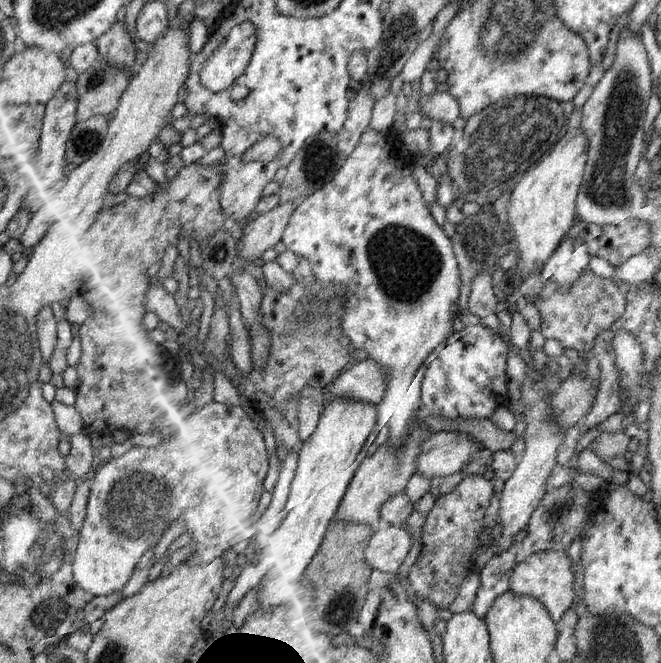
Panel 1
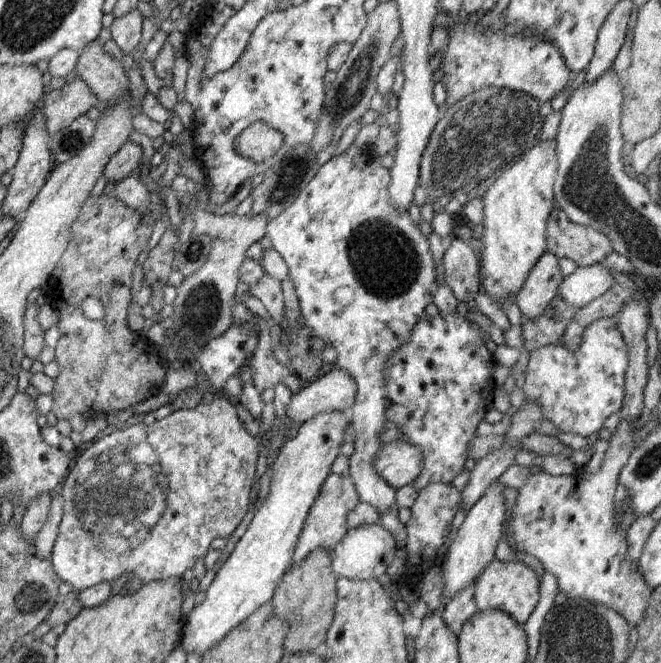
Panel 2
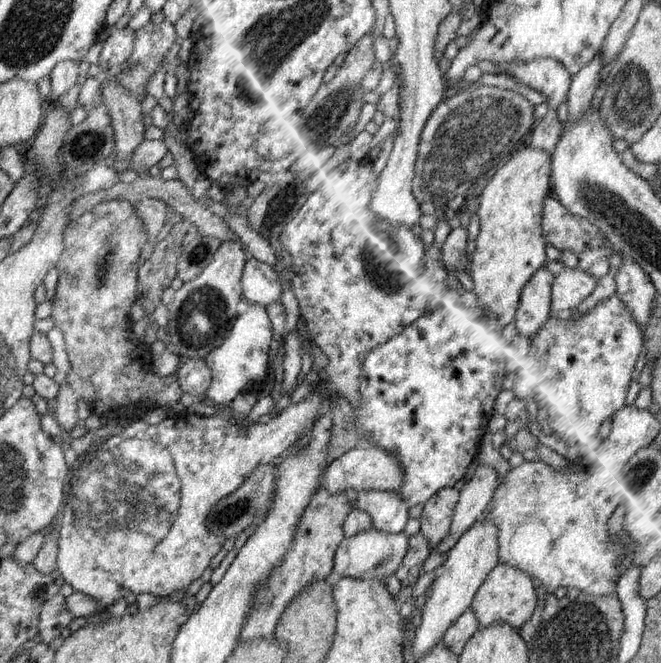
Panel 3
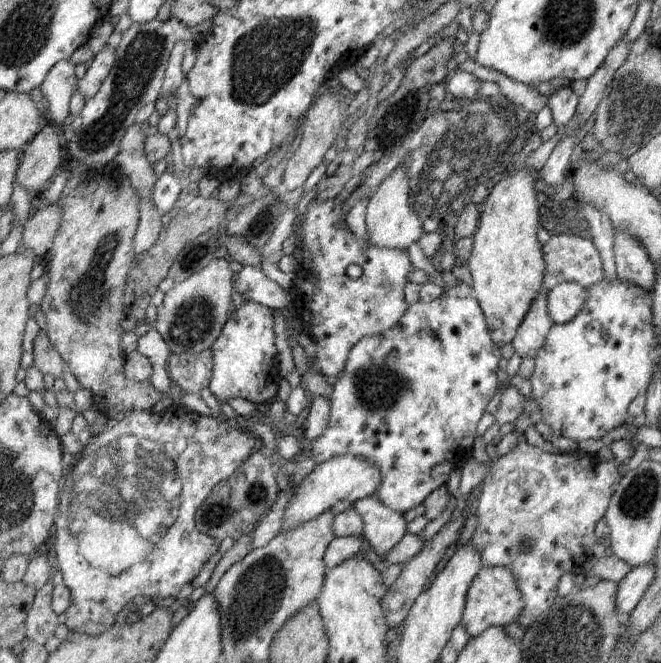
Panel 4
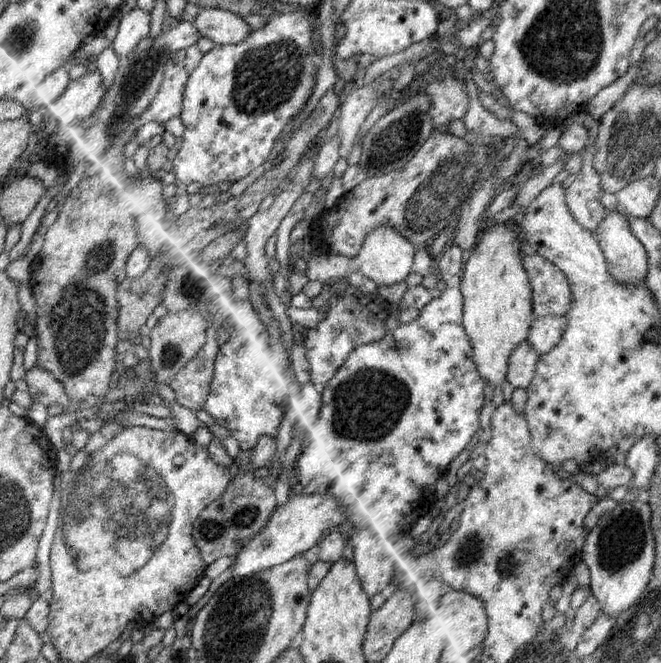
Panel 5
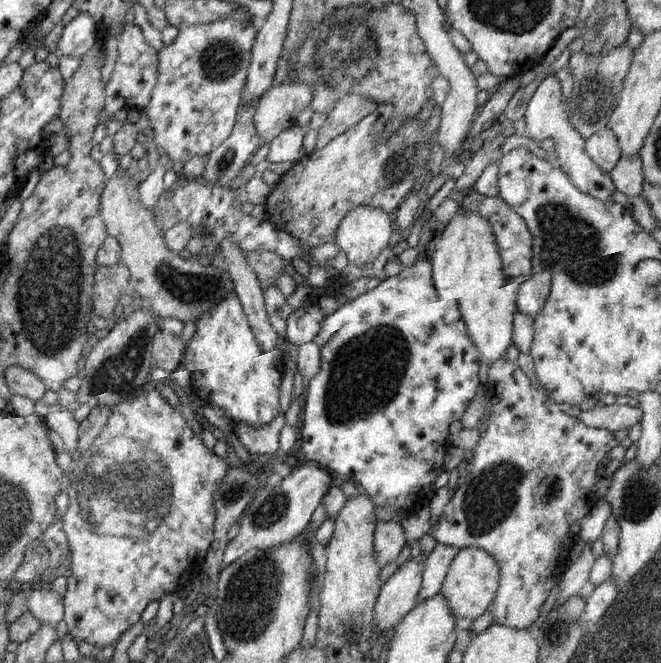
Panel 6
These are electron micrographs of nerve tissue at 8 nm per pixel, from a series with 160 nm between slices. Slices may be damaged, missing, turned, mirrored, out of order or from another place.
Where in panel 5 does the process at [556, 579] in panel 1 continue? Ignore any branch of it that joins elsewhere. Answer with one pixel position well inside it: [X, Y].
[462, 623]

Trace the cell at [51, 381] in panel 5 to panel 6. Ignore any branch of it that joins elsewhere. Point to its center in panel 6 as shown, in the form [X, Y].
[19, 381]

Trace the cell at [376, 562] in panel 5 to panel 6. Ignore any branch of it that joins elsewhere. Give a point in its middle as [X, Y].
[390, 541]

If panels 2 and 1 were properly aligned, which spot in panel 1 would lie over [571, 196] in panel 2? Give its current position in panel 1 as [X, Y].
[591, 200]

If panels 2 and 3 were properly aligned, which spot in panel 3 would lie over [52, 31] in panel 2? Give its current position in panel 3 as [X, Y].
[55, 35]

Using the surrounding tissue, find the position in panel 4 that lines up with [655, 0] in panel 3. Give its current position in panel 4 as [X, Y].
[658, 4]

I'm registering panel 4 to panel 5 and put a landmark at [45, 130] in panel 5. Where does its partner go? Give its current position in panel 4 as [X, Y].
[38, 119]

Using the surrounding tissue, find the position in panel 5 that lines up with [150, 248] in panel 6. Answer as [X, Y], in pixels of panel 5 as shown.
[179, 274]

